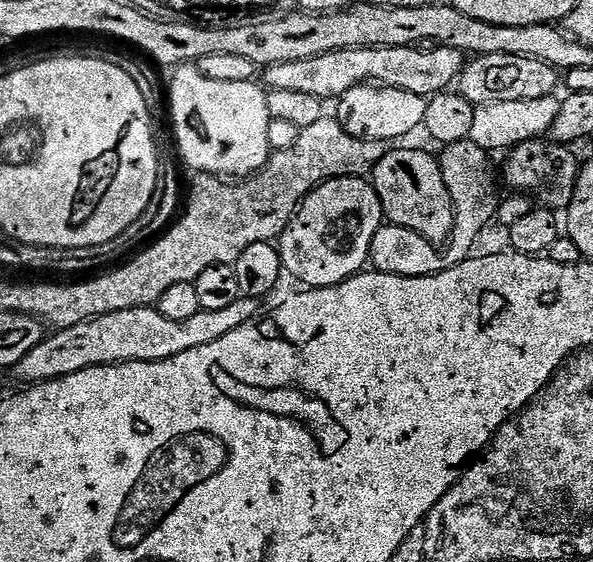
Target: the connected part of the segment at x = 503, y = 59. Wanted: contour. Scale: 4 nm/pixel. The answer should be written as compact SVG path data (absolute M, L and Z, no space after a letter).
M491 54L470 59L455 88L466 104L490 104L491 102L515 102L523 98L543 98L554 95L559 88L558 69L531 58L515 58L507 54Z

